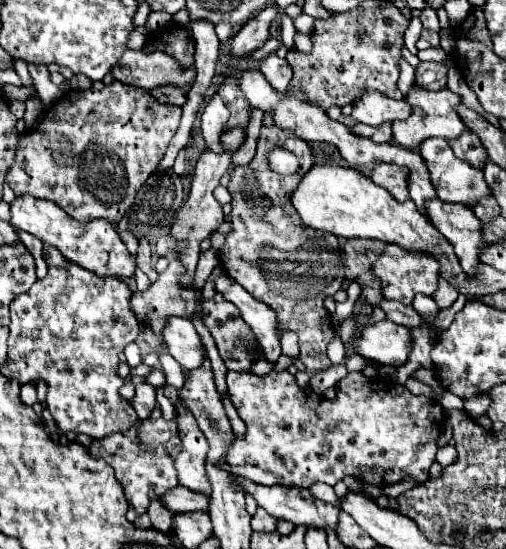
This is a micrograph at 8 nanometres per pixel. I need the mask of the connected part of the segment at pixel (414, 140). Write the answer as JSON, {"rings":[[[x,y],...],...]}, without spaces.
{"rings":[[[413,85],[409,89],[409,93],[405,95],[405,101],[409,105],[413,105],[413,111],[409,115],[409,119],[405,121],[395,121],[393,123],[393,141],[405,149],[417,151],[417,147],[421,145],[421,141],[429,139],[429,137],[443,137],[443,139],[455,139],[459,137],[463,131],[467,131],[465,123],[457,117],[455,113],[455,105],[461,103],[459,95],[451,93],[449,89],[441,89],[441,91],[425,91],[417,85]]]}

